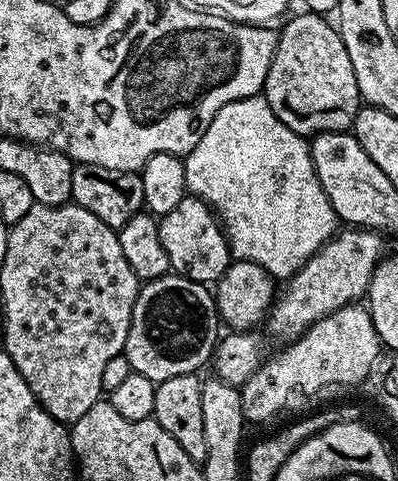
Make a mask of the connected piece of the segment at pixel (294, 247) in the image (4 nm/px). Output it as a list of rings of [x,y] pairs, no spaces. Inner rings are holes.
[[[262,96],[237,100],[233,104],[225,104],[225,108],[221,108],[221,112],[217,112],[217,116],[213,116],[209,128],[205,128],[205,136],[201,136],[201,140],[197,140],[197,148],[193,148],[193,152],[185,155],[183,167],[185,168],[188,191],[215,211],[219,225],[222,226],[224,234],[227,235],[227,246],[231,249],[232,259],[257,264],[261,268],[265,268],[265,272],[269,272],[272,278],[276,280],[292,278],[317,251],[323,249],[323,245],[335,237],[340,229],[341,223],[337,212],[333,212],[333,204],[329,204],[329,196],[325,196],[325,188],[321,188],[315,175],[308,139],[304,135],[293,132],[293,128],[281,124],[281,120],[277,120],[273,108],[269,108],[267,99]]]

